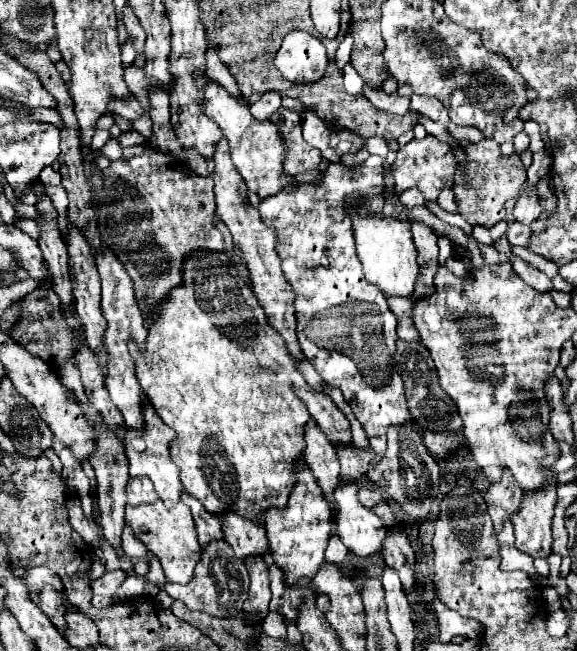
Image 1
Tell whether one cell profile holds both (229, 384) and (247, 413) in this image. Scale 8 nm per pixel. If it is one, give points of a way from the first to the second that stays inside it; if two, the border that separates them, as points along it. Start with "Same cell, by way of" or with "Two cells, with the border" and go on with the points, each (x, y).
Same cell, by way of (234, 409)

